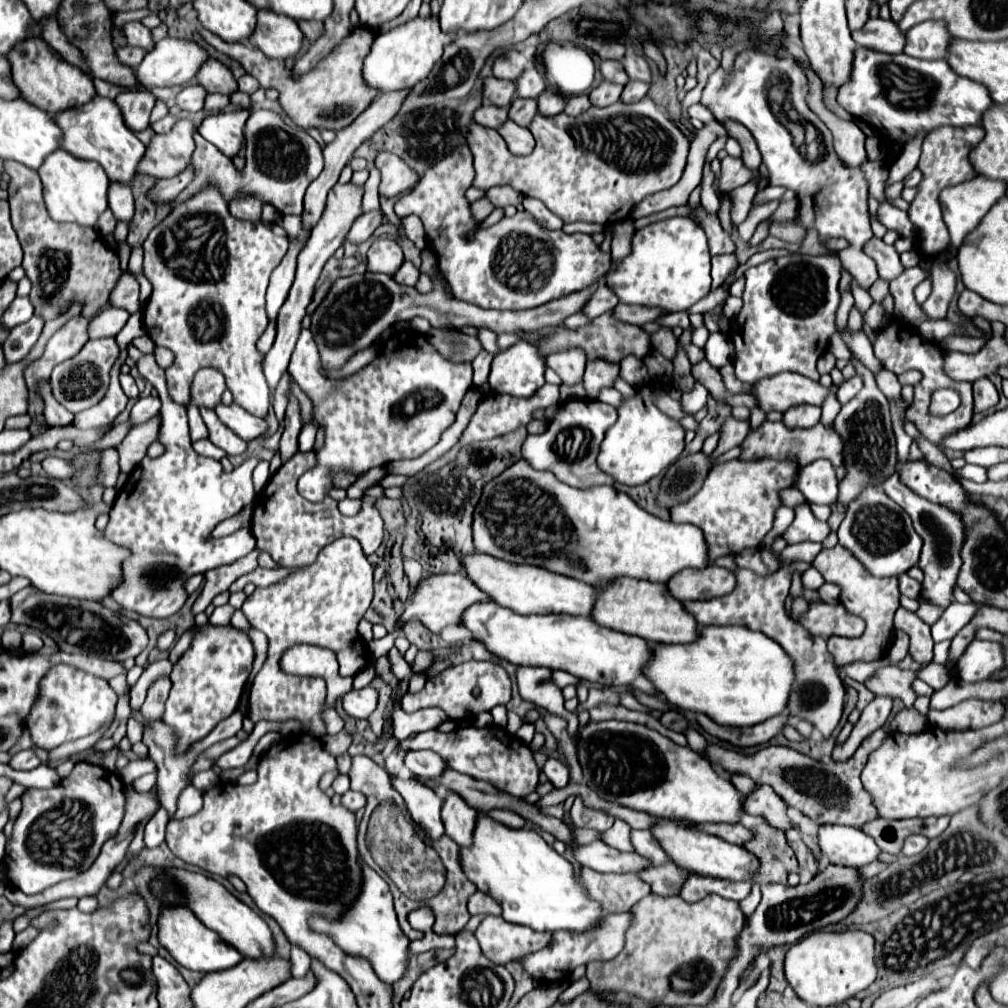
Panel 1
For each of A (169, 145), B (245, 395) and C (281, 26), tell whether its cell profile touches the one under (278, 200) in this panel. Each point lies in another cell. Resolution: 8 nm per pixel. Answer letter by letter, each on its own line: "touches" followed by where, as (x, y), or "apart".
A: touches (194, 146)
B: touches (197, 195)
C: apart

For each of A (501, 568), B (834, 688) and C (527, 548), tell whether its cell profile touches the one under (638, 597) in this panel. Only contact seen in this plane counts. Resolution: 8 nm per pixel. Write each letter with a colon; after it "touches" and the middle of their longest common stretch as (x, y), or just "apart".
A: touches (594, 601)
B: touches (690, 613)
C: touches (633, 578)

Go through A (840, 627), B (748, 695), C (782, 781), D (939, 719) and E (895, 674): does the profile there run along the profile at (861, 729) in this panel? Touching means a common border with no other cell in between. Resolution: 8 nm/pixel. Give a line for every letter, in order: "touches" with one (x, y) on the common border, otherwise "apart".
A: apart
B: apart
C: touches (858, 746)
D: apart
E: touches (884, 696)

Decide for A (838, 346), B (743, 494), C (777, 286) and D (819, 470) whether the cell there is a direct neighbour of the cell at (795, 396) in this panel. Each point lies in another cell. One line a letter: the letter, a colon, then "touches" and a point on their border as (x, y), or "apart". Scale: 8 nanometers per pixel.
A: apart
B: apart
C: touches (786, 371)
D: apart

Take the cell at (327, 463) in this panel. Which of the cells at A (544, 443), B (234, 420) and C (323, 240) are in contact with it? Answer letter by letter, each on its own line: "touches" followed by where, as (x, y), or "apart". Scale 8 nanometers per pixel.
A: apart
B: apart
C: touches (293, 349)

